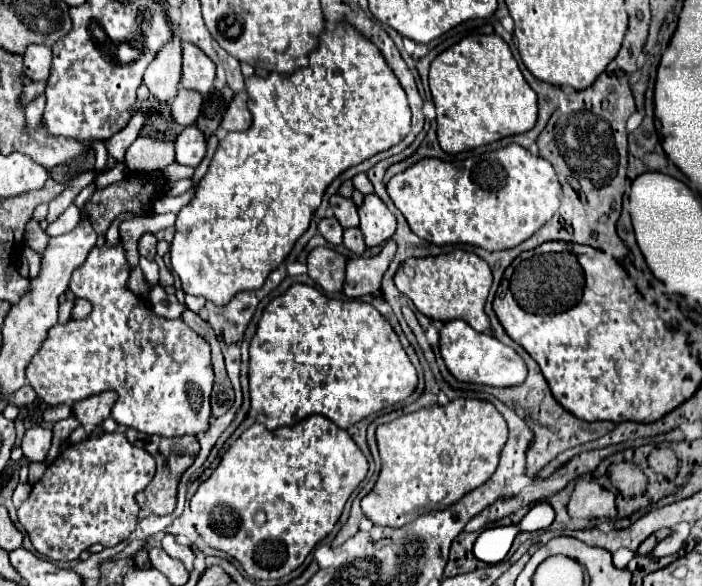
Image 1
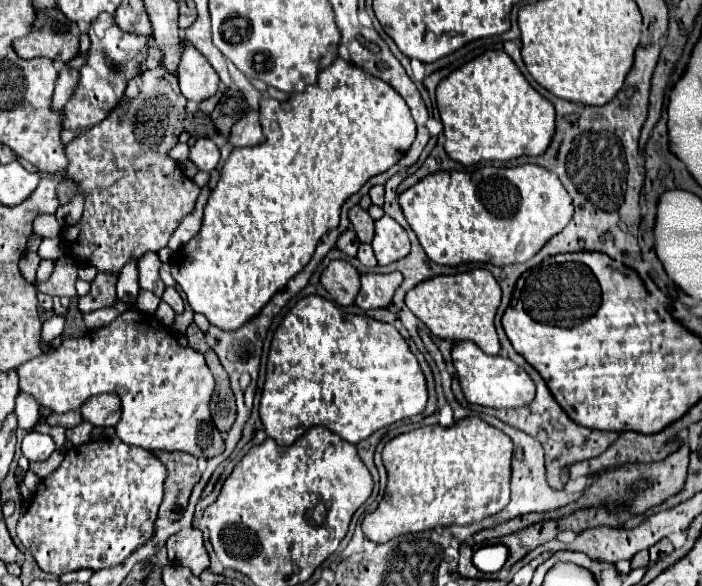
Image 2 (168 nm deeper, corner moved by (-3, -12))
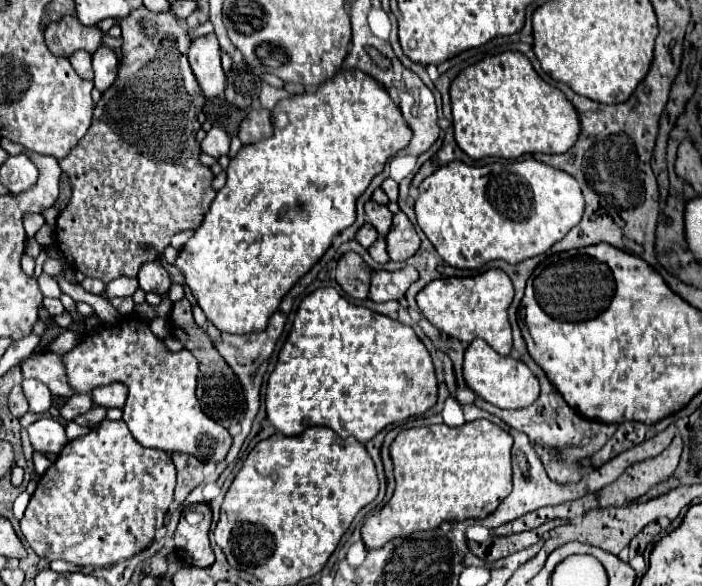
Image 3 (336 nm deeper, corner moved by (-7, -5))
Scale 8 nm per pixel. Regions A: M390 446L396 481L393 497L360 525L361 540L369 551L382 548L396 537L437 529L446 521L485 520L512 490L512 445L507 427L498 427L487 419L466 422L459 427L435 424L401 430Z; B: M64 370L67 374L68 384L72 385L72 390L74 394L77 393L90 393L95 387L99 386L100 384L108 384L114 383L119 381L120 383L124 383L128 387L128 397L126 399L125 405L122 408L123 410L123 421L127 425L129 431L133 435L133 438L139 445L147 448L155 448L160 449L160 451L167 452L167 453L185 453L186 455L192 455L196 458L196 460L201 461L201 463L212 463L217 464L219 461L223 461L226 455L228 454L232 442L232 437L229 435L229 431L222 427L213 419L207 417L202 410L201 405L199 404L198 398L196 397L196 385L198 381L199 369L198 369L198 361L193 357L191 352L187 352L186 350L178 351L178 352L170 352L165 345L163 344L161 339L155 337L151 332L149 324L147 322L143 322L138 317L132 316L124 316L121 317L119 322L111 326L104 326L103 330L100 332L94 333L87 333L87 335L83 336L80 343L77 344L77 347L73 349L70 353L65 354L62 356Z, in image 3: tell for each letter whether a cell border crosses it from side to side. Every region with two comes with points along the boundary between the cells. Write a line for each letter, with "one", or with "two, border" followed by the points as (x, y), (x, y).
A: one
B: one

